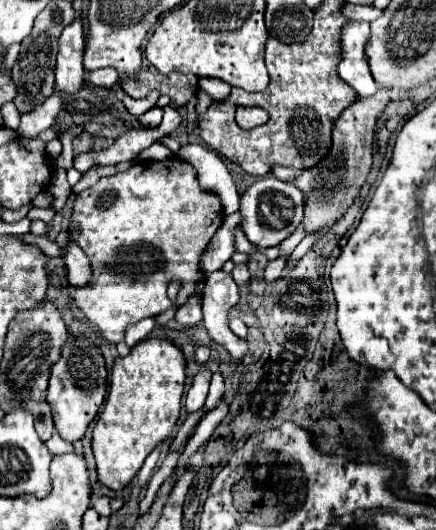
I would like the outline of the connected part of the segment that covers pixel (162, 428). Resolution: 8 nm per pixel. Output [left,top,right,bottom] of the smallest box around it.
[93,338,185,490]

